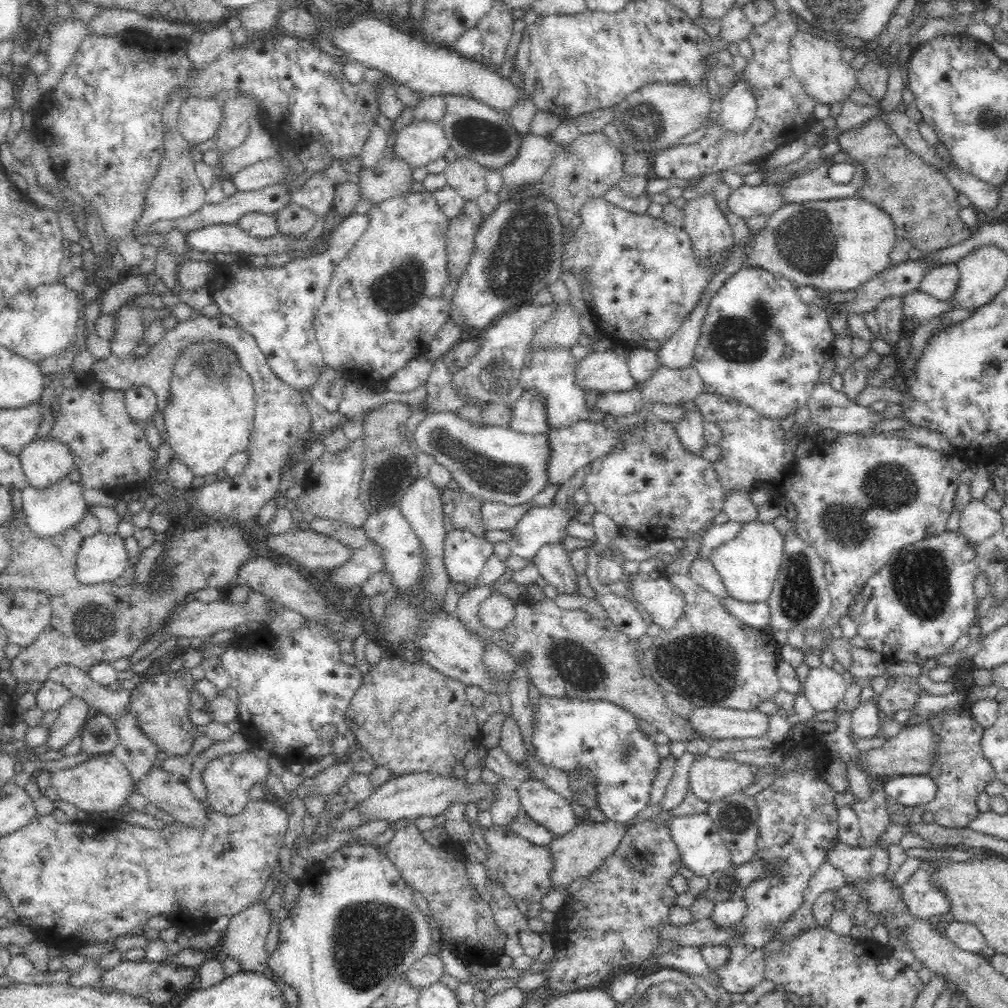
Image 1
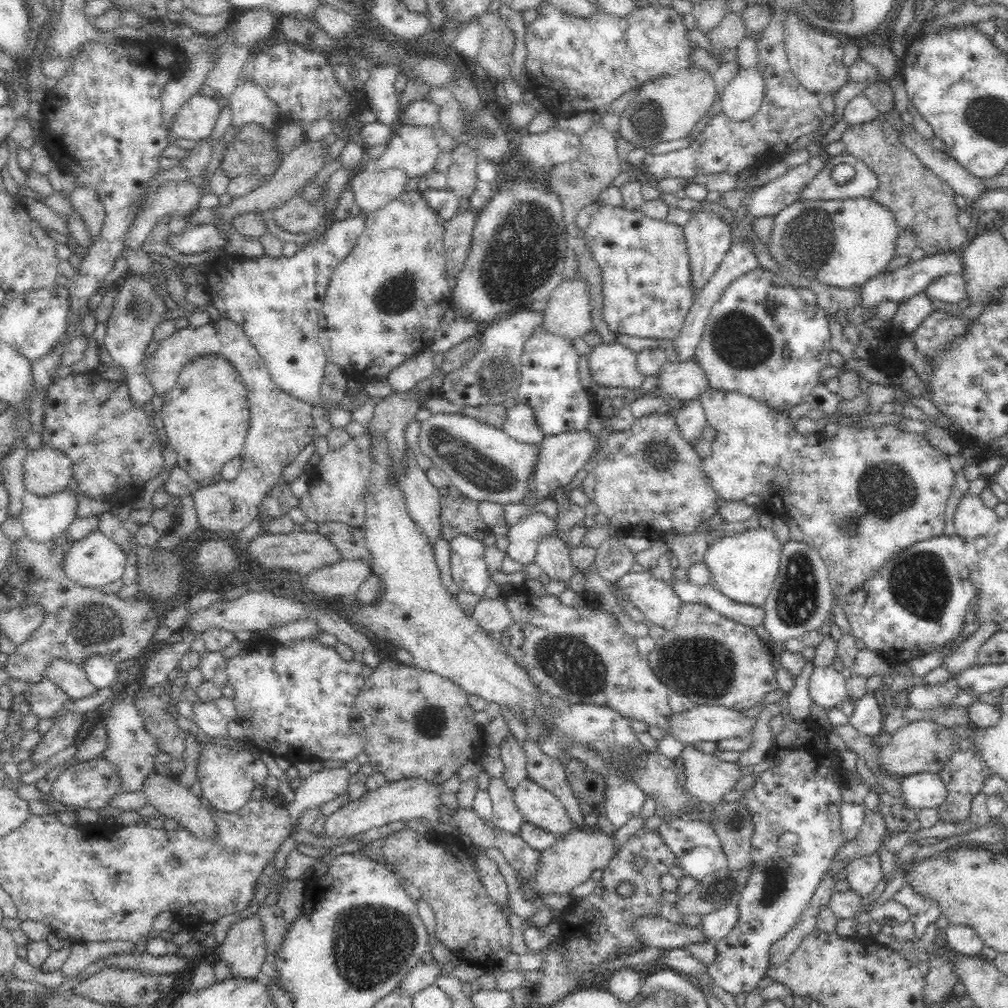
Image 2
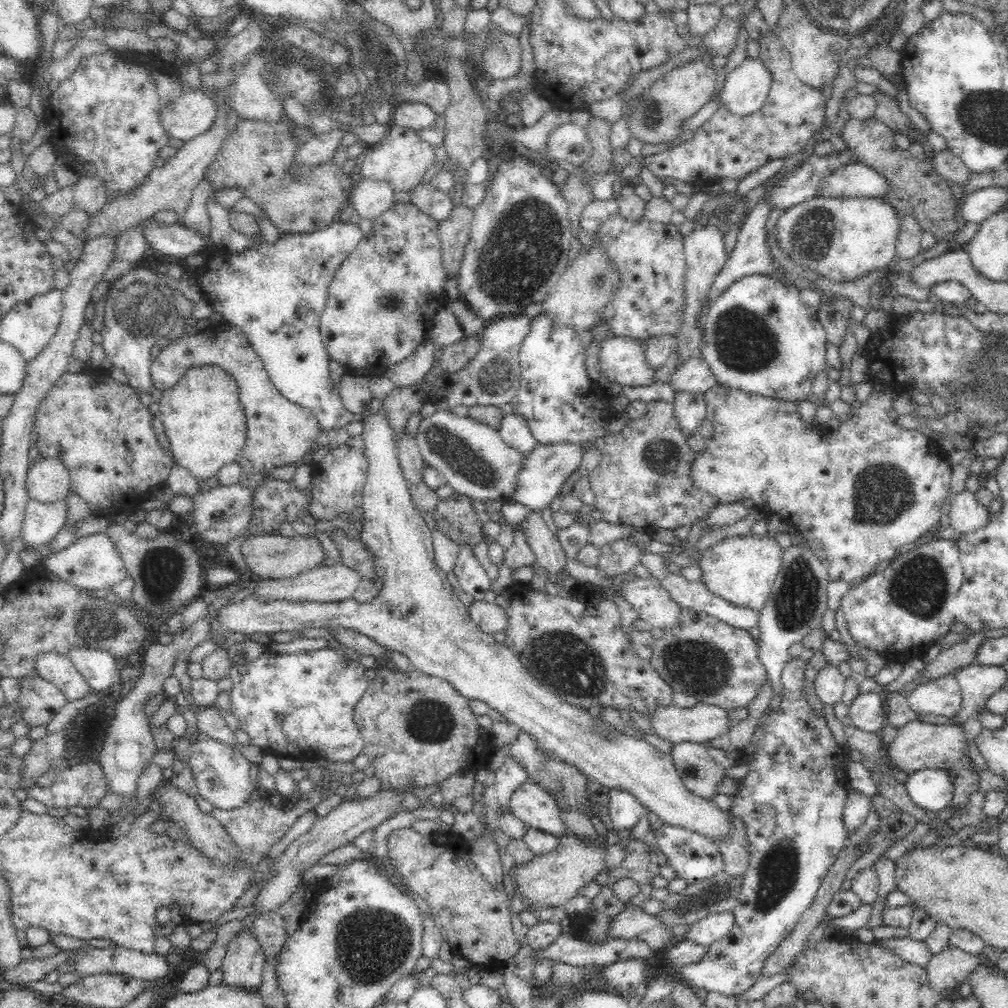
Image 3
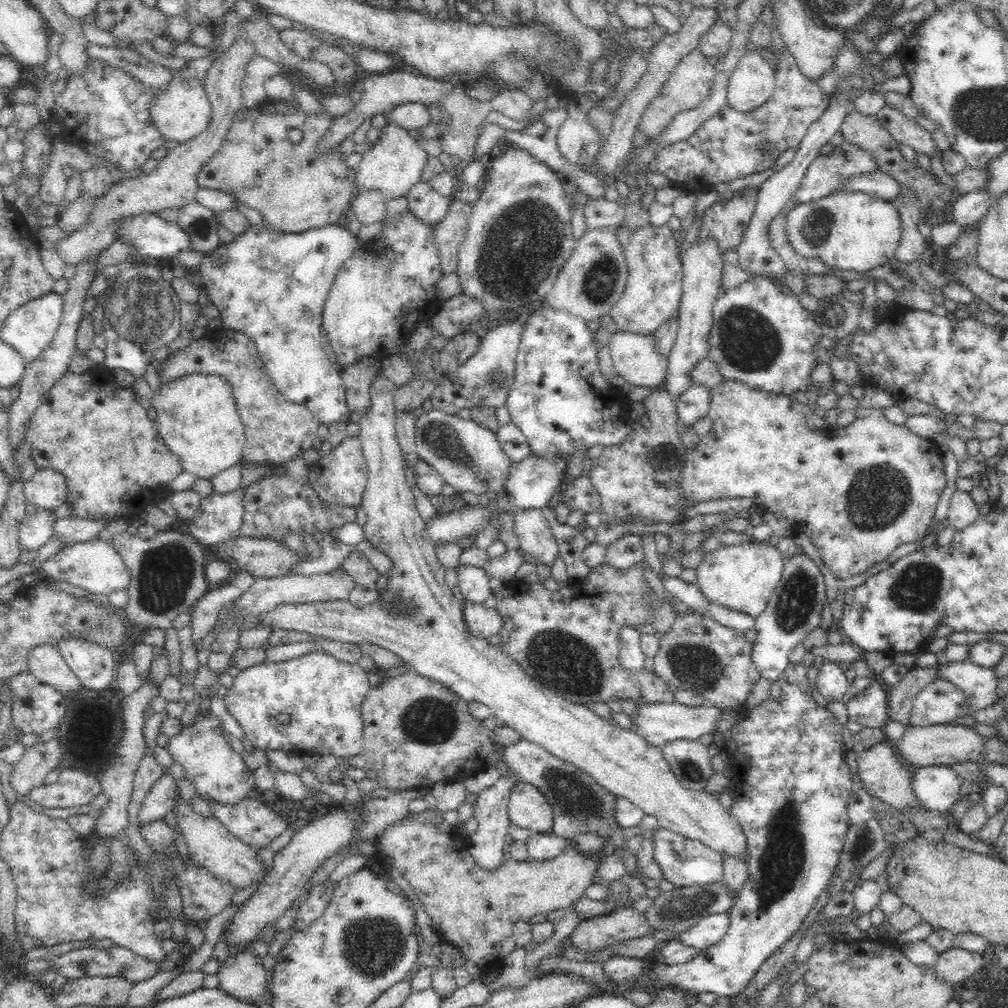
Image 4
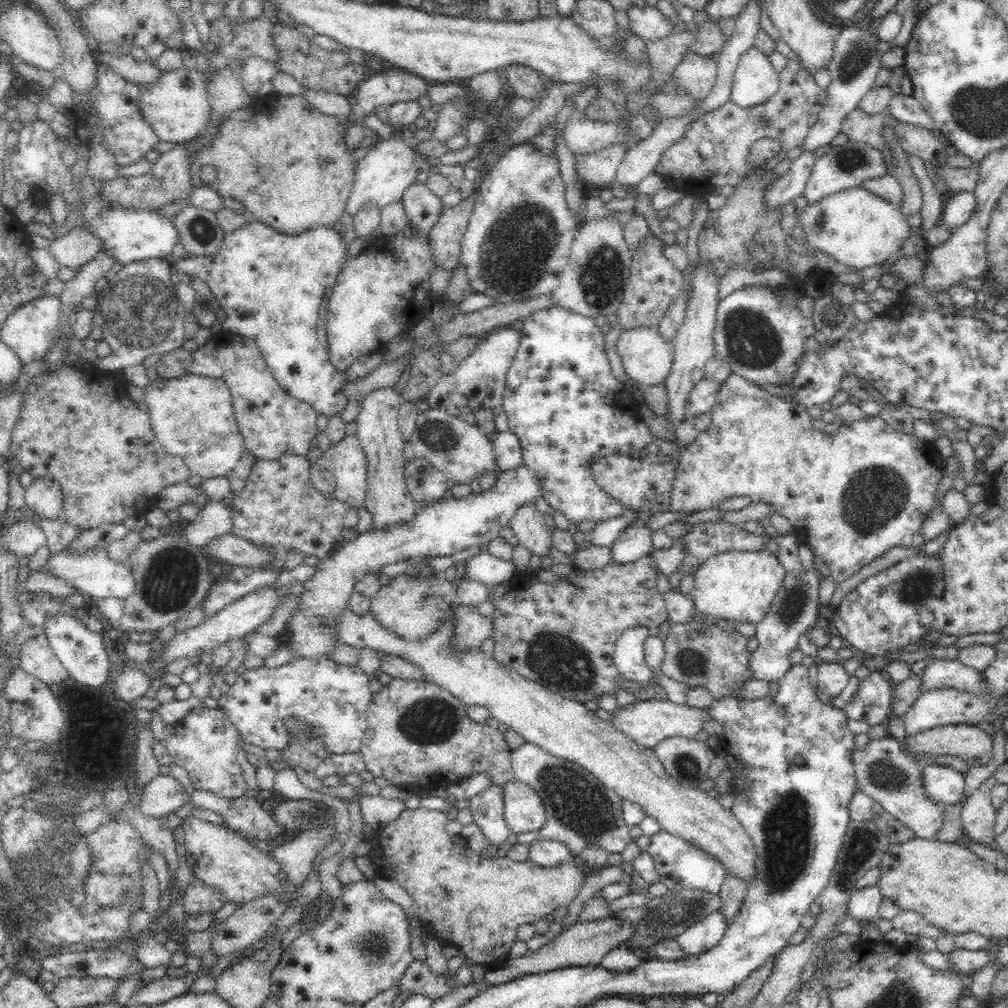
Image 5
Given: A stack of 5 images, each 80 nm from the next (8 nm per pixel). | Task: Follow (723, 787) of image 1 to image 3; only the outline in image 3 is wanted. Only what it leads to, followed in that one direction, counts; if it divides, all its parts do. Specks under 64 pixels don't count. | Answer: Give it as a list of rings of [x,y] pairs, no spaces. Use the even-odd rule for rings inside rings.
[[[672,743],[669,753],[685,787],[700,797],[713,799],[716,787],[726,779],[726,771],[710,757],[703,743]]]

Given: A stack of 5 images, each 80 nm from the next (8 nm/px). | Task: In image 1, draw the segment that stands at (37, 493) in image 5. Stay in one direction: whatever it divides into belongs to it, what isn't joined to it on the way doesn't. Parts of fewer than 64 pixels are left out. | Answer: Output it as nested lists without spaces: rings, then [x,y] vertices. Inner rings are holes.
[[[35,438],[19,455],[19,460],[26,477],[26,486],[36,489],[48,488],[60,482],[74,469],[70,450],[56,440]]]

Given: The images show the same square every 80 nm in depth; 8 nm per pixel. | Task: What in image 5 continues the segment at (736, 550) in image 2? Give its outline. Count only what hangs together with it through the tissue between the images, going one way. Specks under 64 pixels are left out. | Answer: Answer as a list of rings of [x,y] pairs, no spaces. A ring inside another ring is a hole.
[[[764,549],[756,552],[728,551],[708,557],[694,575],[692,601],[695,619],[755,625],[768,614],[771,602],[784,584],[785,570],[778,557]]]

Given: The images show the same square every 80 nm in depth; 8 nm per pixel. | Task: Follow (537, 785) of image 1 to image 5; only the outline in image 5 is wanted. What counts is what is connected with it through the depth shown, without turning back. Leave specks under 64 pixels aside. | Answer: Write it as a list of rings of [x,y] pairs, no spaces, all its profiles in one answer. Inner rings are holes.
[[[517,780],[502,785],[505,797],[504,819],[512,834],[525,834],[540,830],[547,822],[539,795]]]

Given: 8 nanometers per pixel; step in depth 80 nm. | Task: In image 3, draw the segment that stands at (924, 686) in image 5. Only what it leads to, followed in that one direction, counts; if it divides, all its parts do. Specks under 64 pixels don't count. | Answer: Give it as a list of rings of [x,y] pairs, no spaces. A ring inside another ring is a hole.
[[[974,662],[956,668],[950,674],[954,675],[963,697],[960,712],[952,717],[952,722],[960,725],[986,707],[987,700],[1006,684],[1006,670],[1002,666]]]

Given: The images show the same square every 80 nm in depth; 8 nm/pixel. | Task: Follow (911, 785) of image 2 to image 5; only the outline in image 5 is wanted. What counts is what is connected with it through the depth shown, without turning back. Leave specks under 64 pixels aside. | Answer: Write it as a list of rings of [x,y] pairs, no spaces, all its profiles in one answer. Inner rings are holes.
[[[923,766],[924,791],[940,805],[955,805],[965,792],[965,773],[949,766]]]

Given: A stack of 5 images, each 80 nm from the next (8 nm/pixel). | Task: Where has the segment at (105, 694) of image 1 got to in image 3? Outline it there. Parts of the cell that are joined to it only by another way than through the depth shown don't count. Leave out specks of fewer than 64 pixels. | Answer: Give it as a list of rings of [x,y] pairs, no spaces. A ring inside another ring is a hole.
[[[42,652],[34,658],[35,676],[50,681],[70,702],[94,692],[66,655]]]

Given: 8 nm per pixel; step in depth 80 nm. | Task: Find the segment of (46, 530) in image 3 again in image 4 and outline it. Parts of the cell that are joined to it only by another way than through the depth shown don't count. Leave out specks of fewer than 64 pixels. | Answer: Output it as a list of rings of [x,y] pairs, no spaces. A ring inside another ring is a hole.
[[[37,510],[34,515],[24,515],[18,524],[18,546],[21,551],[37,551],[50,540],[52,524],[54,524],[52,511]]]

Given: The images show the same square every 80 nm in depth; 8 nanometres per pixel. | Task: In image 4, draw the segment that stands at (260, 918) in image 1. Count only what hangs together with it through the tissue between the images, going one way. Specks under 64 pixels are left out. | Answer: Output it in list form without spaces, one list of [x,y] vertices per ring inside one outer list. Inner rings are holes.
[[[250,952],[228,957],[217,972],[218,988],[230,997],[258,1004],[268,994],[268,979],[263,958]]]

